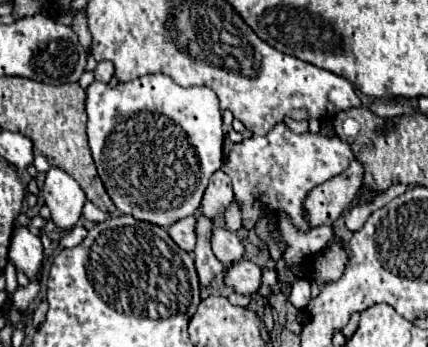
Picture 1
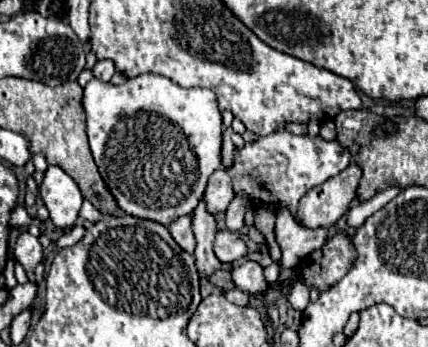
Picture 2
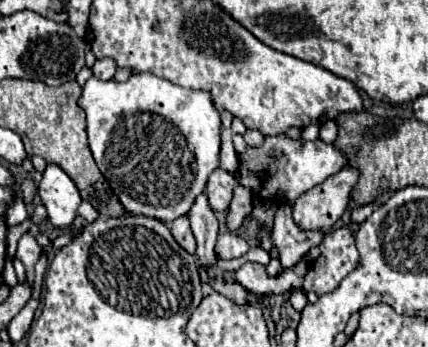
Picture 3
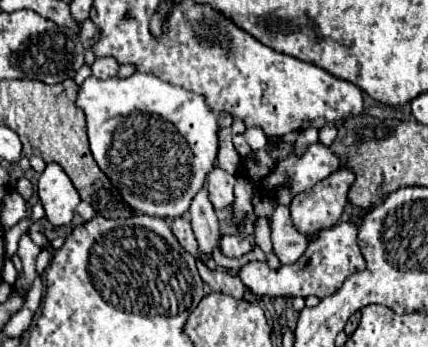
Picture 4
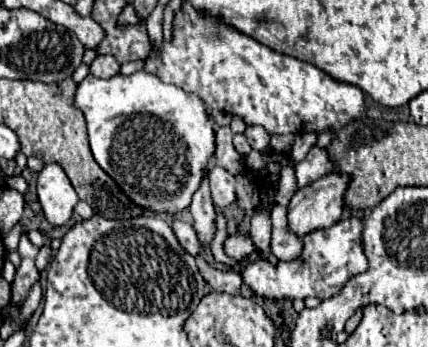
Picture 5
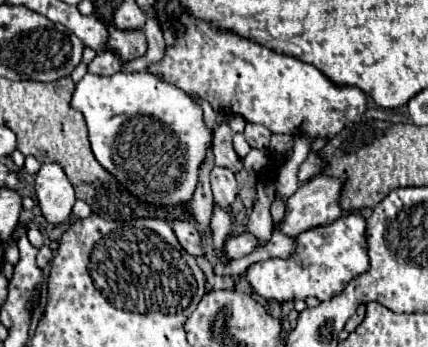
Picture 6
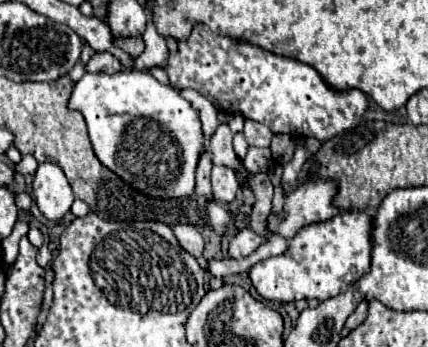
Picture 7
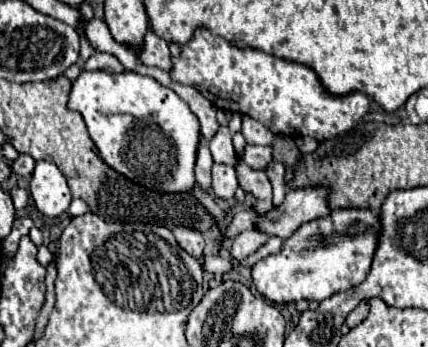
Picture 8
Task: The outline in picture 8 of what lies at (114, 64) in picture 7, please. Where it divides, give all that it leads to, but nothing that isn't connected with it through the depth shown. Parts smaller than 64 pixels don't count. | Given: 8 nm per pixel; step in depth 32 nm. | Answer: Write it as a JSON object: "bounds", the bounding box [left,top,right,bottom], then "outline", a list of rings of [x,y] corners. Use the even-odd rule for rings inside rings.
{"bounds":[84,52,124,72],"outline":[[[94,52],[84,64],[84,70],[104,70],[104,72],[122,72],[124,66],[120,60],[108,52]]]}

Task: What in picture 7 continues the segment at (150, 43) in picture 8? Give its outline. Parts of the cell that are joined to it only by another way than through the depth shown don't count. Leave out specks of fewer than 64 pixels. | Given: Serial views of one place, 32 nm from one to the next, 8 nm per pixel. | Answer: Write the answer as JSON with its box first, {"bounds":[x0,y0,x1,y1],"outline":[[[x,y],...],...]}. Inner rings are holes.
{"bounds":[130,14,168,70],"outline":[[[148,14],[148,24],[146,24],[146,32],[144,32],[144,42],[146,42],[146,50],[134,60],[130,70],[148,70],[152,66],[164,66],[166,64],[166,56],[168,56],[168,46],[166,40],[158,34],[152,16]]]}

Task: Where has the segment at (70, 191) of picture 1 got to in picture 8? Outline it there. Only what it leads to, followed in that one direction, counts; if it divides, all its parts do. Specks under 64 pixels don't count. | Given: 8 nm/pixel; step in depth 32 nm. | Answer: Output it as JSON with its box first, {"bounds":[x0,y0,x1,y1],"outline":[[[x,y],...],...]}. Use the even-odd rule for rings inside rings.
{"bounds":[30,162,72,220],"outline":[[[36,162],[32,180],[30,180],[30,196],[36,208],[50,220],[56,220],[64,214],[72,202],[70,186],[54,162]]]}

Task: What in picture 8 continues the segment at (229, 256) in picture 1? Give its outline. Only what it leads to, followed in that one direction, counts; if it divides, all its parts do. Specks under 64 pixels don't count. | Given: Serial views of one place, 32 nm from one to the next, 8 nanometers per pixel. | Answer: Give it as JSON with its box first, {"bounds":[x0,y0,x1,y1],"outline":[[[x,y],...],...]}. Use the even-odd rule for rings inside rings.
{"bounds":[230,230,268,260],"outline":[[[246,230],[246,232],[240,232],[234,242],[232,242],[232,248],[230,248],[230,254],[232,258],[236,260],[242,260],[250,254],[254,254],[262,244],[268,242],[268,234],[264,232],[256,232],[256,230]]]}

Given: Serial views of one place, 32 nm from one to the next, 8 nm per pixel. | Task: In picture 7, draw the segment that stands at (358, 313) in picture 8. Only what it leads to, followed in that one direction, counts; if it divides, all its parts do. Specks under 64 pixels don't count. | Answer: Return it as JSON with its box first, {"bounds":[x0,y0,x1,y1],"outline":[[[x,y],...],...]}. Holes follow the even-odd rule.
{"bounds":[345,304,368,330],"outline":[[[358,304],[358,308],[352,312],[352,316],[346,320],[345,327],[349,330],[353,330],[366,318],[366,312],[368,312],[368,304]]]}

